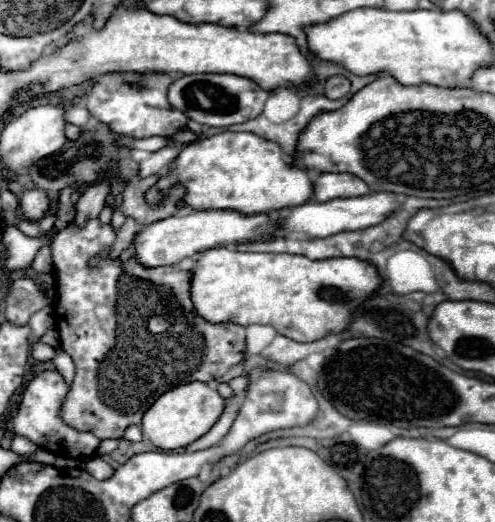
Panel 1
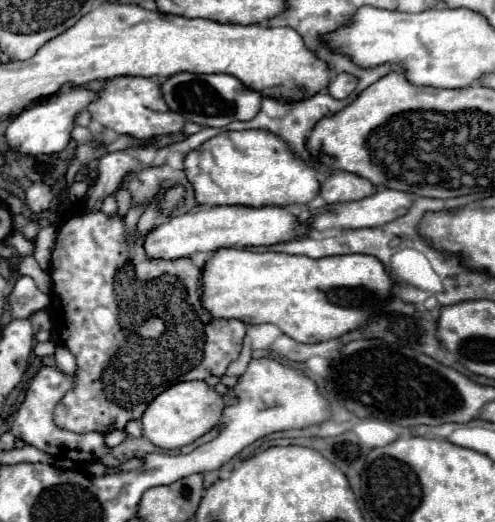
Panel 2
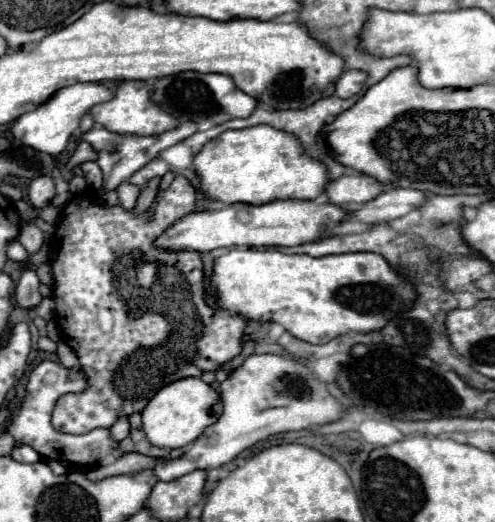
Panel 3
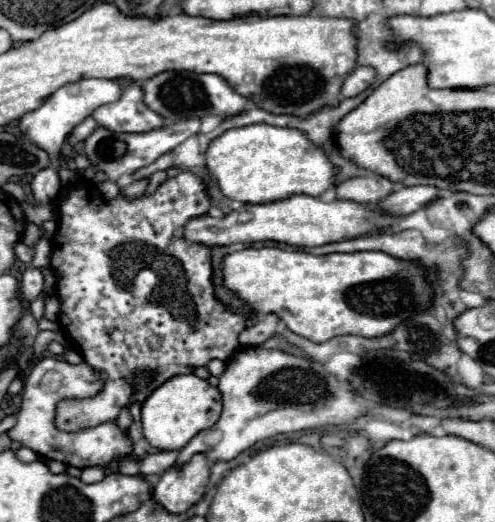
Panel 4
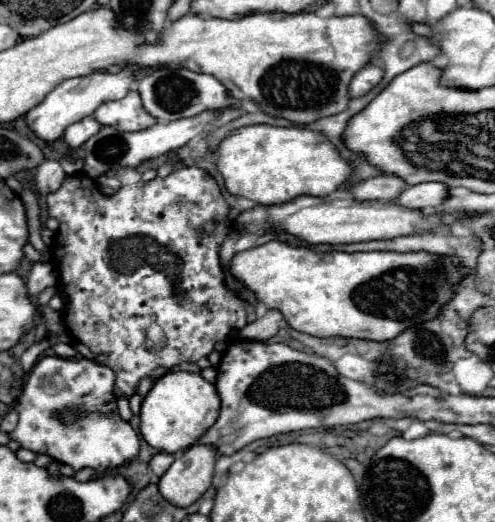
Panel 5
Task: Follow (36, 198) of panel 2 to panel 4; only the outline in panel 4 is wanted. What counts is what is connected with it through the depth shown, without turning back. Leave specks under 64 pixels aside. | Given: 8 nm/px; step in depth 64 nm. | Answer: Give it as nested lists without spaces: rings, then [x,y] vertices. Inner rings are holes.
[[[46,168],[44,172],[38,172],[30,184],[32,188],[32,196],[38,204],[46,204],[52,202],[58,192],[60,192],[60,178],[58,172],[52,168]]]

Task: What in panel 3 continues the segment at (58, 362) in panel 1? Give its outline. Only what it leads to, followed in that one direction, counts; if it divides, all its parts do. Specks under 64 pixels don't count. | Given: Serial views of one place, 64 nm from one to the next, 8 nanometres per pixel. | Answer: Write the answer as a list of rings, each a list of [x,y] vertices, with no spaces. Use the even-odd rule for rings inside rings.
[[[58,342],[58,350],[56,350],[56,354],[58,354],[58,360],[60,360],[60,364],[64,366],[64,368],[78,368],[80,364],[78,364],[78,358],[76,358],[76,354],[74,354],[74,350],[66,344],[66,342]]]

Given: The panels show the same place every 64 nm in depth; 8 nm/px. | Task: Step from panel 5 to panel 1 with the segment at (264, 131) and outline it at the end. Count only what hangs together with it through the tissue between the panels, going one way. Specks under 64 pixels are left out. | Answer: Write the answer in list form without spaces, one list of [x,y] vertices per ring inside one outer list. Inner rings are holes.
[[[230,130],[186,144],[172,160],[172,166],[146,190],[144,198],[150,206],[160,206],[164,196],[178,184],[186,190],[178,202],[180,206],[190,206],[194,210],[234,210],[244,216],[292,208],[304,204],[304,200],[310,200],[312,196],[308,172],[290,166],[290,158],[284,156],[274,142],[262,140],[250,132]]]

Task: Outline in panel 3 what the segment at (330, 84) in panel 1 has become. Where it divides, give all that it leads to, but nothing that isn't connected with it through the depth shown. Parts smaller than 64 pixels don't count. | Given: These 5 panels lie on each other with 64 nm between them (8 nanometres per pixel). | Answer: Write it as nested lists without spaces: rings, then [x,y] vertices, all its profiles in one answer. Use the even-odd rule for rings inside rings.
[[[346,70],[346,72],[342,72],[342,76],[336,80],[336,90],[334,90],[334,94],[336,94],[338,98],[350,98],[350,96],[354,96],[354,94],[360,92],[364,80],[366,80],[364,72]]]

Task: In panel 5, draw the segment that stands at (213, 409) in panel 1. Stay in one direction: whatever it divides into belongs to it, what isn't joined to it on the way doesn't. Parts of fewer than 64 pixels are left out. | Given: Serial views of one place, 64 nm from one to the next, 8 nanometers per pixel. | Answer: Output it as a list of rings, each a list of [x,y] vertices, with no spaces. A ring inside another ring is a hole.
[[[176,370],[168,372],[164,380],[156,380],[152,392],[144,396],[140,410],[140,432],[144,440],[156,450],[176,454],[192,446],[216,422],[218,414],[220,396],[216,392],[216,386],[198,374]]]

